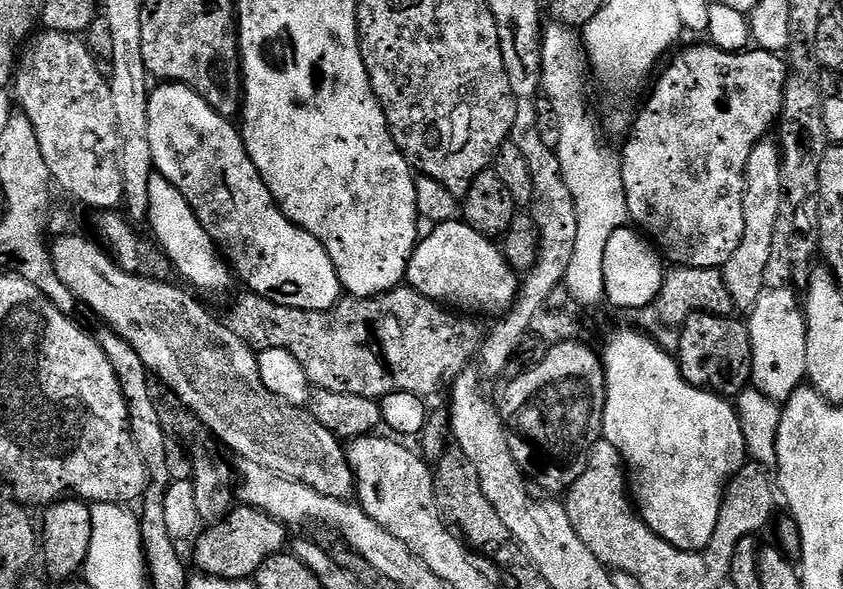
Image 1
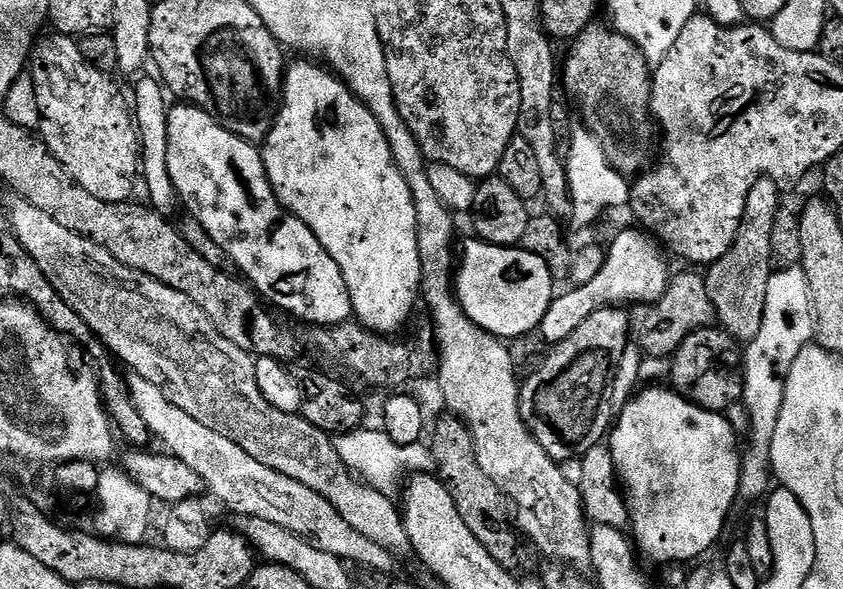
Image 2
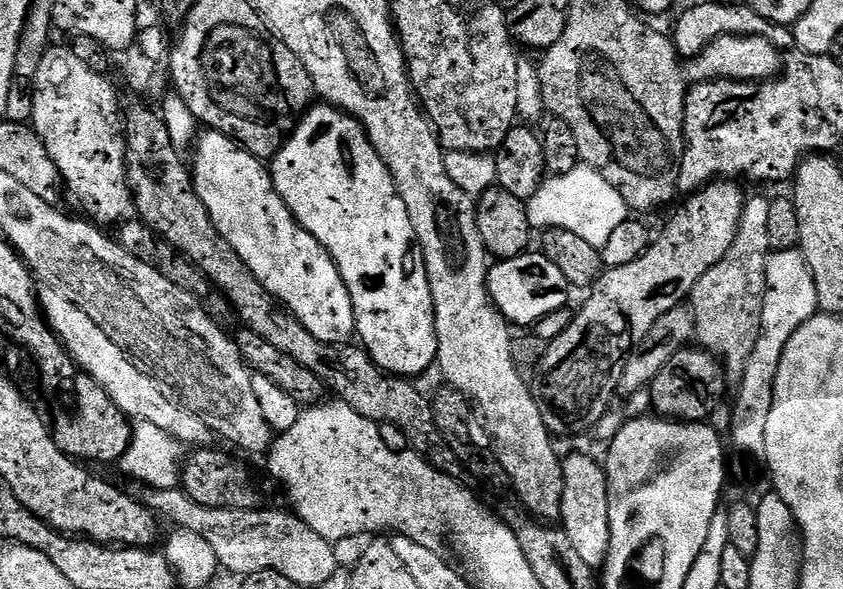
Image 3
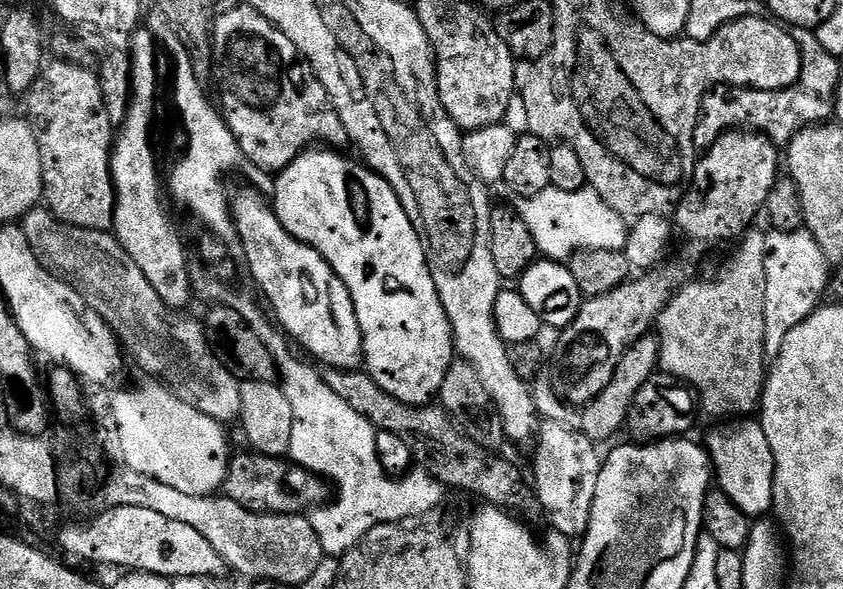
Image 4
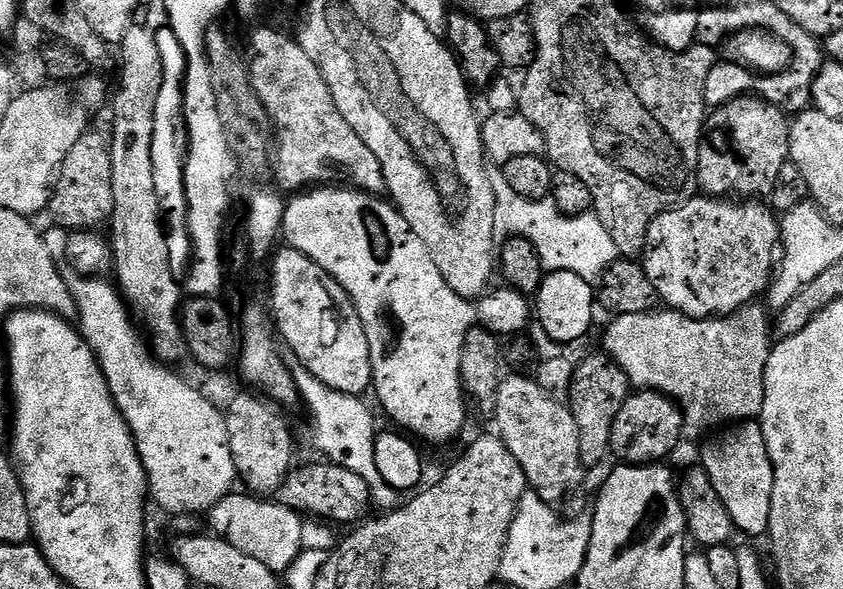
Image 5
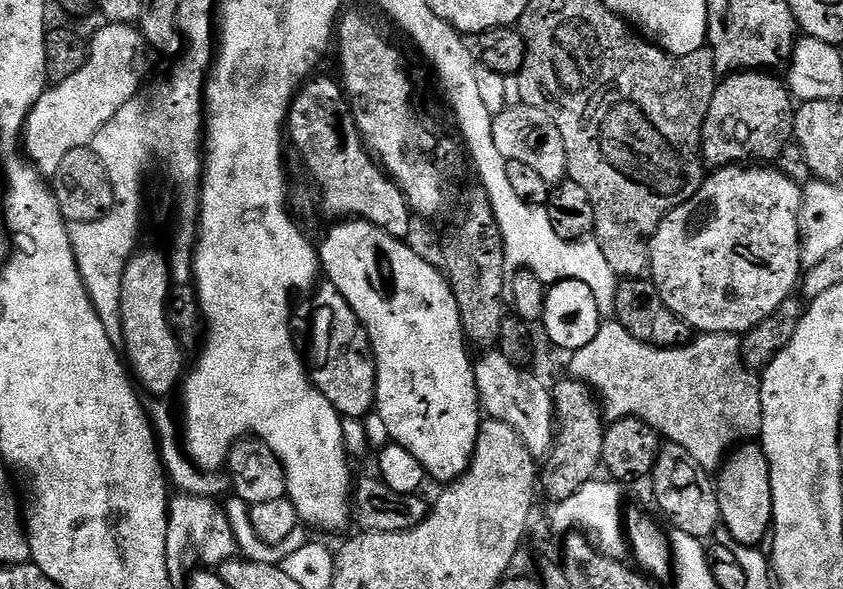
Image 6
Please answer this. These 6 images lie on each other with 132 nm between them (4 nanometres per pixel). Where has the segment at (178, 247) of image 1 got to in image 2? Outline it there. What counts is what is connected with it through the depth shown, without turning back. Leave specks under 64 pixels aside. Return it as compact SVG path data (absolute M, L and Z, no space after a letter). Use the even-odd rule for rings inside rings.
M141 75L132 96L130 92L130 107L136 121L136 130L140 138L142 153L142 184L148 187L147 203L161 214L172 214L178 208L178 197L174 182L170 182L170 170L166 166L166 146L168 145L168 109L169 97L166 89L155 75Z

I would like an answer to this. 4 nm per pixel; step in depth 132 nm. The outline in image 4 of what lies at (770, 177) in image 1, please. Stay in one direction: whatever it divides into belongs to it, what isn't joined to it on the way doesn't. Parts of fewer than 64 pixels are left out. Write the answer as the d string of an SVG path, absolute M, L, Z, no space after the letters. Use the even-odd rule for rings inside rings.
M752 230L743 237L740 250L737 252L737 260L732 261L728 269L721 274L720 280L704 280L701 284L689 282L673 296L672 301L660 311L660 316L654 325L655 335L660 342L659 367L669 376L677 376L684 381L698 397L698 404L704 408L712 418L748 418L760 407L760 397L764 395L764 381L766 379L766 357L764 347L766 346L766 235L763 231Z

